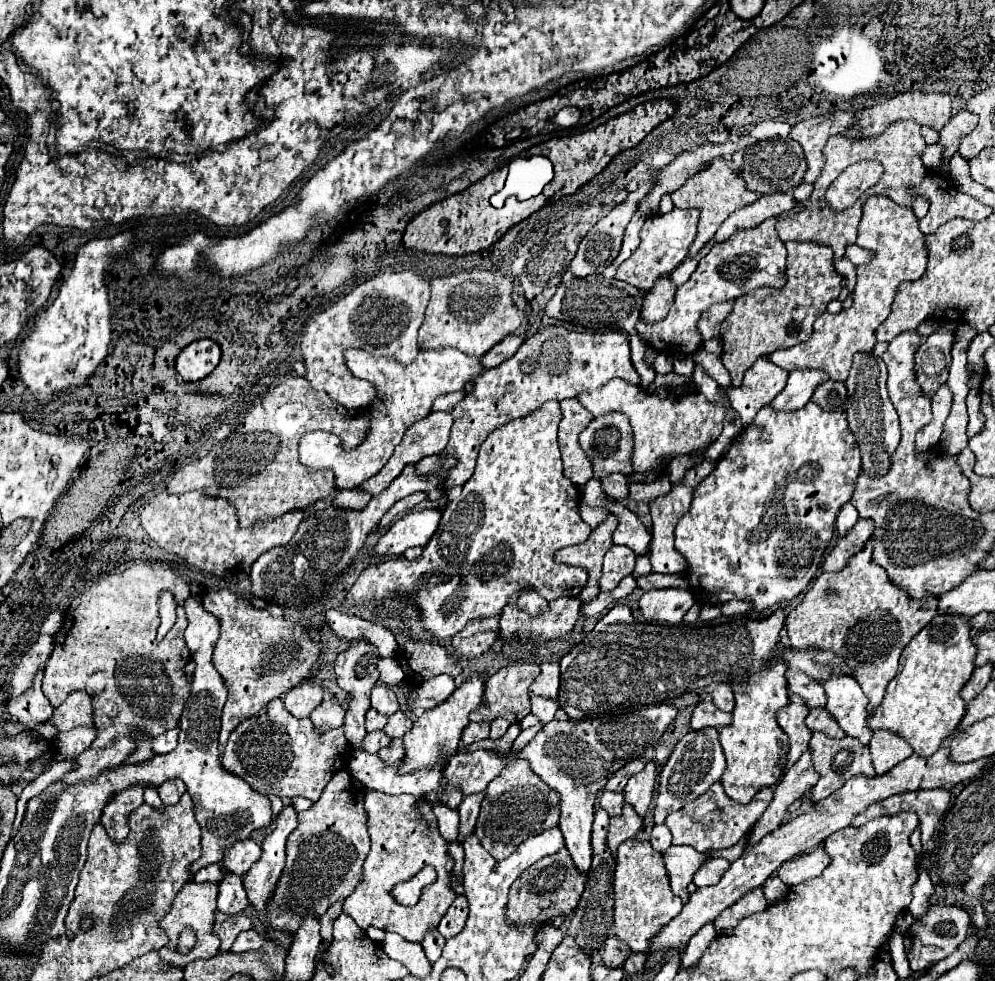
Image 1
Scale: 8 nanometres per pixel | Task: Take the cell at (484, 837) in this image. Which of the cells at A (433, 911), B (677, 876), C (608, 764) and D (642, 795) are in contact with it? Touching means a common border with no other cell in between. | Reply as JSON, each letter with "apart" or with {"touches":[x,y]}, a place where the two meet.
{"A":"apart","B":"apart","C":{"touches":[546,784]},"D":"apart"}

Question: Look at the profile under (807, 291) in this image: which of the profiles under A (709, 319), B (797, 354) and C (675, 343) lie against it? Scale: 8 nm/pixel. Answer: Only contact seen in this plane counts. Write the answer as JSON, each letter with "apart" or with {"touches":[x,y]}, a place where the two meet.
{"A":{"touches":[723,318]},"B":{"touches":[799,342]},"C":{"touches":[770,287]}}

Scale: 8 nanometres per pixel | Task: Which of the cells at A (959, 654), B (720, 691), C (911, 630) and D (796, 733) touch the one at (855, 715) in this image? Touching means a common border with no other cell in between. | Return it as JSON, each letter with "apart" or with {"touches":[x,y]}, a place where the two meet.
{"A":{"touches":[868,725]},"B":"apart","C":{"touches":[864,694]},"D":"apart"}

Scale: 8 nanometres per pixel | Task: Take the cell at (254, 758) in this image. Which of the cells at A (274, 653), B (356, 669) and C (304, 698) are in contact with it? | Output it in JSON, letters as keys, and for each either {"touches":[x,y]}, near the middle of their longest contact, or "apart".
{"A":{"touches":[247,718]},"B":{"touches":[347,738]},"C":{"touches":[292,713]}}

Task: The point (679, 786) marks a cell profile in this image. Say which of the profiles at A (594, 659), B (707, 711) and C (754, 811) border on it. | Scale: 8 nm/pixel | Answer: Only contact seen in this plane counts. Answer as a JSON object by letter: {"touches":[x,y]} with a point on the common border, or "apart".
{"A":{"touches":[723,753]},"B":{"touches":[706,727]},"C":{"touches":[691,800]}}

